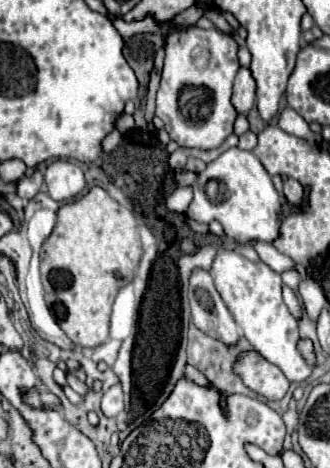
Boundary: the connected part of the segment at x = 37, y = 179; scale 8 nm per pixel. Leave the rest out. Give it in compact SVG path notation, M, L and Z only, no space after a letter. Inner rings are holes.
M35 170L33 174L29 176L23 176L19 182L17 182L17 194L21 198L33 198L37 192L43 190L43 174L39 170Z

